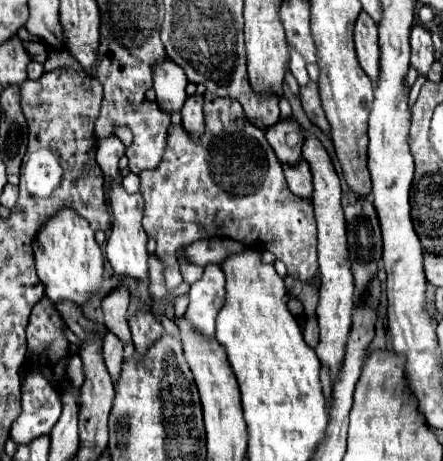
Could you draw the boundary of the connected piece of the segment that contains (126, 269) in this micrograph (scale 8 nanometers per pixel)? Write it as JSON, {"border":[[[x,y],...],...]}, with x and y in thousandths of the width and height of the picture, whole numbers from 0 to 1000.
{"border":[[[255,397],[246,406],[246,427],[251,427],[251,449],[255,449],[255,492],[251,510],[242,518],[237,553],[255,579],[255,588],[273,601],[296,601],[305,610],[327,610],[332,605],[332,510],[327,497],[318,492],[318,471],[323,471],[323,427],[318,419],[291,423],[269,397]]]}

